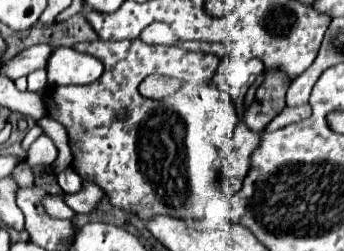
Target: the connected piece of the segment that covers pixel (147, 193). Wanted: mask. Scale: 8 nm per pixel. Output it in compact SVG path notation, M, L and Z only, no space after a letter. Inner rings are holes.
M174 33L172 41L178 47L146 45L138 39L112 43L96 39L76 43L72 45L76 51L96 55L100 61L104 61L104 75L90 85L62 85L50 89L52 107L48 109L48 115L62 123L68 131L68 141L74 157L72 169L84 181L94 181L114 207L130 211L140 219L150 219L152 215L200 219L208 195L216 193L218 169L224 161L226 133L239 121L230 95L212 83L212 77L218 69L218 57L186 51L180 47L179 40Z

